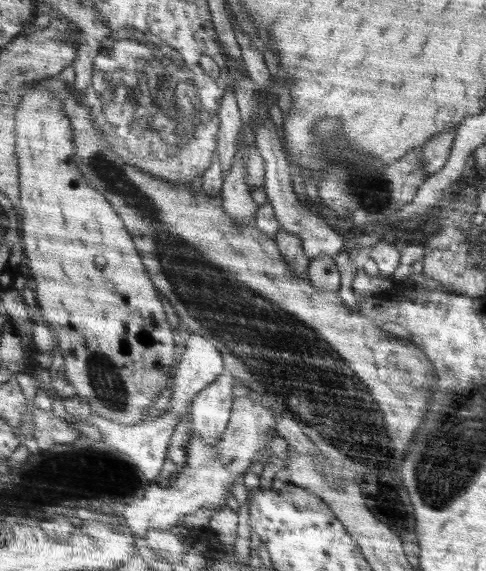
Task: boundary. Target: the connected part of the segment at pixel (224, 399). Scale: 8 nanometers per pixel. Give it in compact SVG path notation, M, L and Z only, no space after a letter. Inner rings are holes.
M221 373L191 403L190 425L209 445L215 445L227 427L234 398L232 388L235 384L232 375Z

